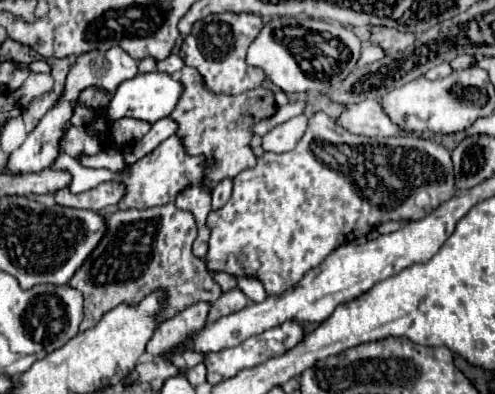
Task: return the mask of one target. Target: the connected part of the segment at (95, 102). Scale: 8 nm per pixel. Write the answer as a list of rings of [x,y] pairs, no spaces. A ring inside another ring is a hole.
[[[88,87],[80,93],[78,97],[78,105],[84,105],[84,107],[90,107],[90,109],[104,109],[110,101],[110,93],[108,91],[102,91],[100,87]]]

